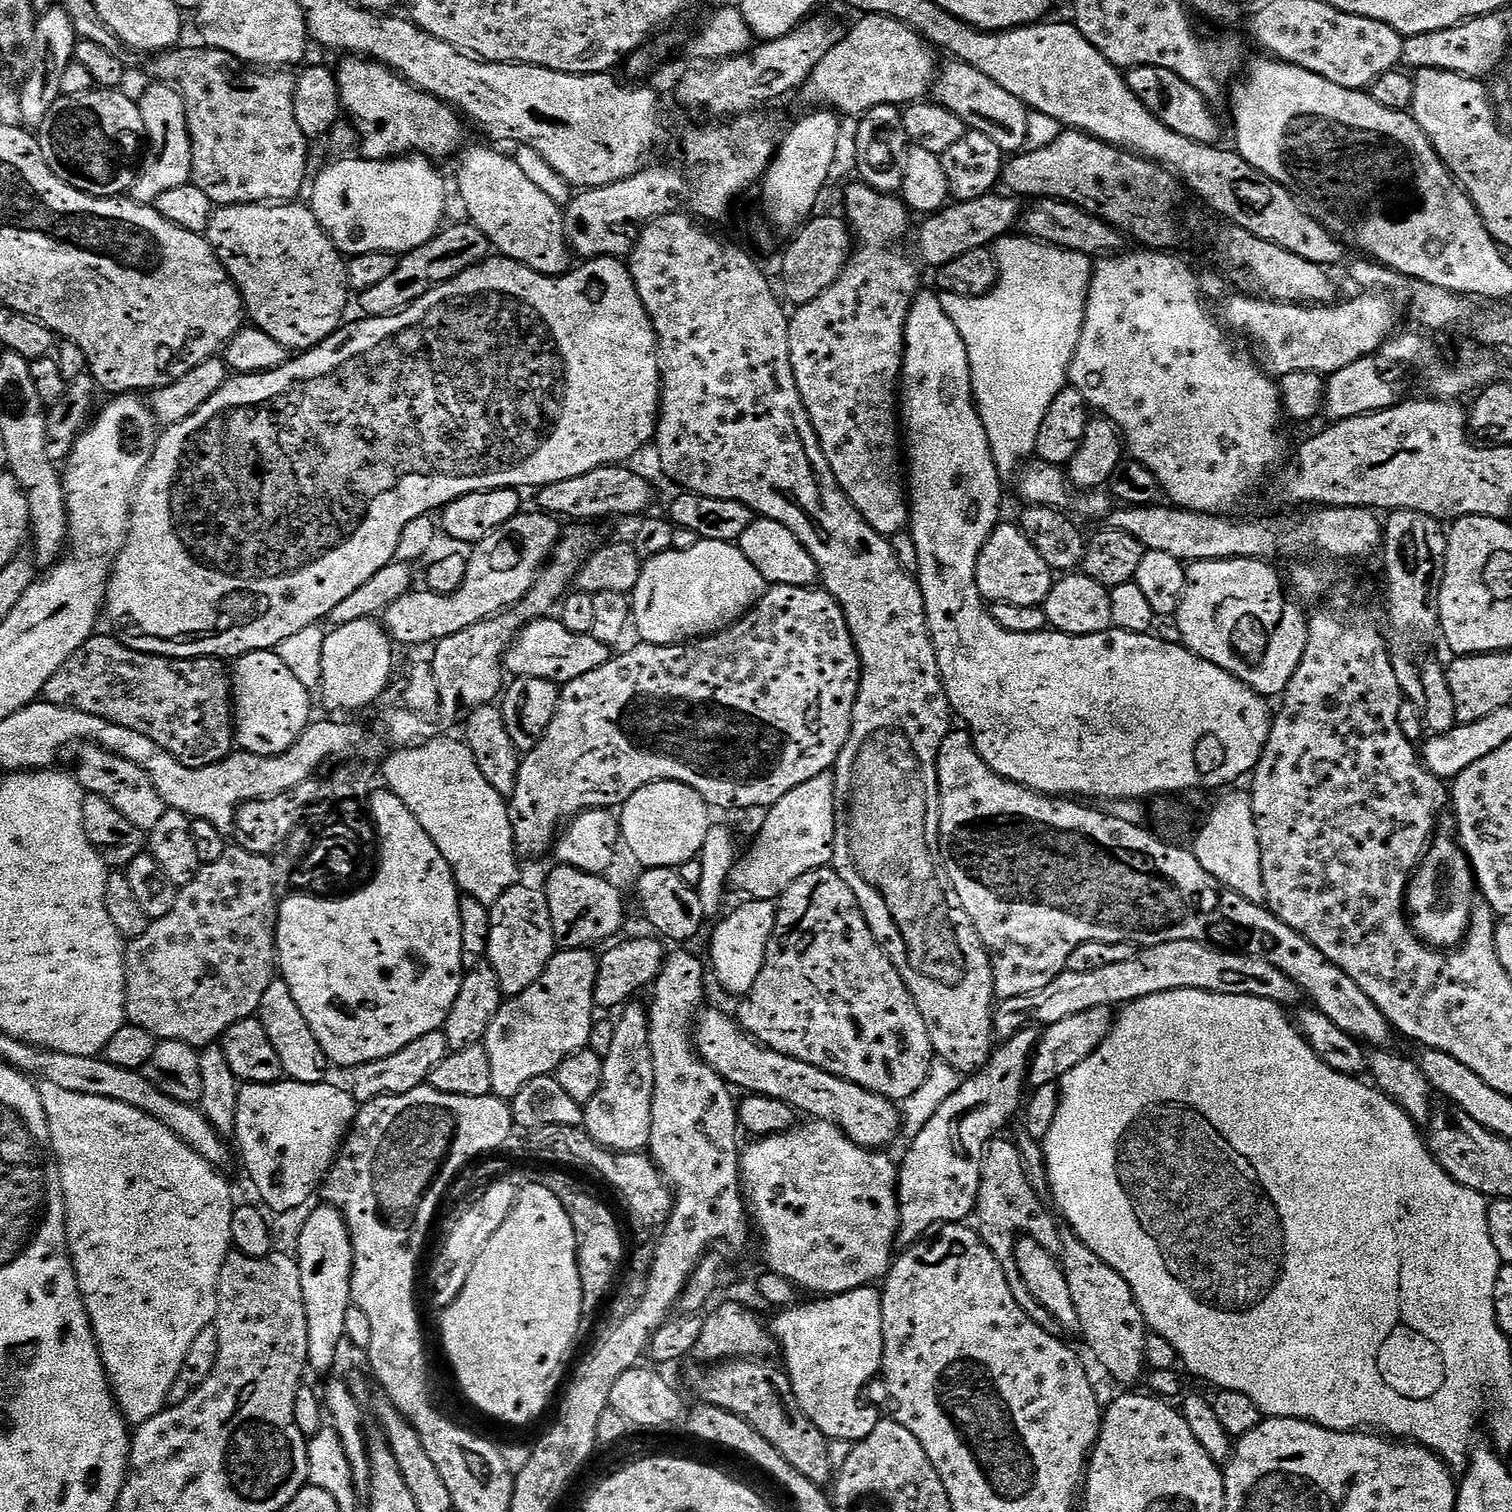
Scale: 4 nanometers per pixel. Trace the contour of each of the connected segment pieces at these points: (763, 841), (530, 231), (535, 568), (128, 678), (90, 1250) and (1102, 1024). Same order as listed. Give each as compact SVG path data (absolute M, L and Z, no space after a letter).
M831 771L818 774L818 778L810 778L810 782L802 782L802 786L794 786L786 798L778 798L778 802L767 809L764 825L760 828L760 837L748 848L748 853L741 855L732 865L730 884L745 897L753 900L775 901L784 895L795 880L802 878L810 870L826 868L832 864L834 854L834 838L836 837L836 803L834 802L834 782Z
M484 144L466 148L459 153L456 188L470 223L486 234L489 245L495 251L497 248L503 259L518 262L543 276L563 276L573 267L574 253L568 247L564 213L558 201L534 186L511 155L503 156Z
M539 510L531 511L521 511L519 516L510 518L510 522L498 526L498 530L486 534L486 538L482 538L474 545L467 553L466 578L462 578L462 586L458 586L458 590L450 594L409 590L385 608L382 613L382 623L389 637L397 645L428 644L427 646L432 646L442 638L450 638L450 634L458 634L458 630L466 630L466 626L474 626L482 620L488 620L491 616L498 616L501 612L507 612L509 608L516 607L520 599L532 589L540 569L551 561L552 552L556 549L556 543L560 541L562 535L561 521L557 517L549 516L547 512Z
M93 634L46 682L43 699L54 706L82 710L98 718L106 718L118 726L146 734L162 750L166 750L182 766L201 768L217 764L234 751L234 713L230 672L225 661L211 656L195 656L189 660L176 660L172 656L157 656L155 651L139 652L112 636Z
M40 1080L38 1087L48 1119L52 1155L55 1156L60 1171L68 1253L72 1256L78 1290L84 1299L92 1323L92 1332L96 1336L102 1366L108 1375L108 1384L112 1387L116 1405L129 1425L139 1426L164 1411L168 1404L170 1386L174 1386L174 1378L178 1378L178 1370L182 1370L182 1362L186 1362L186 1350L190 1350L190 1342L194 1342L194 1338L198 1338L202 1330L213 1327L218 1310L218 1278L232 1248L230 1238L230 1218L234 1207L232 1188L220 1177L223 1175L213 1168L210 1162L206 1162L206 1158L199 1156L190 1145L174 1135L161 1120L155 1120L149 1112L143 1112L134 1106L126 1106L126 1102L110 1098L94 1098L90 1094L70 1094L70 1090L61 1090L59 1086L54 1086L46 1080Z
M1095 1008L1094 1010L1082 1010L1082 1014L1070 1014L1070 1018L1062 1018L1062 1022L1054 1022L1047 1025L1039 1033L1036 1048L1032 1052L1032 1059L1028 1062L1028 1082L1033 1089L1041 1088L1047 1084L1056 1084L1078 1062L1086 1062L1098 1046L1112 1031L1114 1012L1109 1008Z

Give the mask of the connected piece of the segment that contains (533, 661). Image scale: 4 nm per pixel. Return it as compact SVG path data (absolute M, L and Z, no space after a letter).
M541 618L528 621L517 632L515 640L504 651L504 667L513 677L546 678L563 686L574 678L582 678L582 674L590 674L590 670L598 670L598 666L606 666L613 655L609 645L598 642L591 634L574 634L558 618Z

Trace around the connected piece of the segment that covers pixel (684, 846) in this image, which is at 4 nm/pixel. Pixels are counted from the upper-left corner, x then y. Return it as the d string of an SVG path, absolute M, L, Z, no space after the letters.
M659 780L642 786L642 790L619 809L620 835L630 844L643 869L679 869L682 862L699 857L710 827L708 815L708 803L690 786L673 780Z

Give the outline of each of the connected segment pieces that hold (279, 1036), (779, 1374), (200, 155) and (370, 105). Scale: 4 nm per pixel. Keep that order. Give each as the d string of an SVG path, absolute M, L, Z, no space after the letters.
M282 978L270 982L266 994L262 994L258 1019L266 1030L274 1051L282 1062L284 1076L294 1082L303 1084L323 1084L329 1079L328 1068L330 1061L328 1055L318 1046L318 1038L314 1038L314 1030L302 1018L302 1010L298 1010L298 1002L294 1002L294 994L290 994L290 986Z
M737 1358L720 1362L705 1367L708 1368L705 1372L700 1368L694 1369L692 1388L696 1391L695 1399L738 1414L738 1418L750 1422L750 1426L754 1426L754 1430L758 1430L758 1434L762 1434L762 1438L766 1438L766 1442L770 1442L770 1446L774 1446L774 1450L778 1450L778 1454L782 1454L782 1458L786 1458L786 1462L790 1462L790 1466L794 1466L794 1470L798 1470L798 1474L805 1476L811 1484L831 1485L834 1465L828 1453L828 1437L814 1426L814 1422L810 1422L802 1410L787 1371L760 1359Z
M177 46L169 51L162 52L151 57L152 60L148 64L148 68L152 71L151 79L156 82L171 82L175 87L180 89L180 97L184 100L186 106L186 118L188 119L188 133L190 134L190 142L192 143L192 178L190 183L194 186L198 186L198 190L203 190L206 194L206 198L210 198L213 205L223 206L226 204L274 204L277 202L292 202L297 199L296 196L300 191L305 191L306 185L310 180L310 172L308 176L308 147L310 147L310 141L306 134L302 134L302 129L298 127L298 122L294 119L294 98L292 97L292 91L296 85L296 77L291 71L288 70L257 70L252 66L245 66L241 60L234 58L230 54L226 54L222 50L217 48L209 48L207 46L199 46L200 48L184 48L185 46Z
M344 59L348 60L342 61L340 68L335 69L340 107L358 137L358 148L360 144L364 151L361 152L363 159L387 160L413 152L440 162L443 156L450 155L452 151L455 153L461 147L461 117L455 108L416 88L409 80L397 76L391 68L385 68L375 60Z

